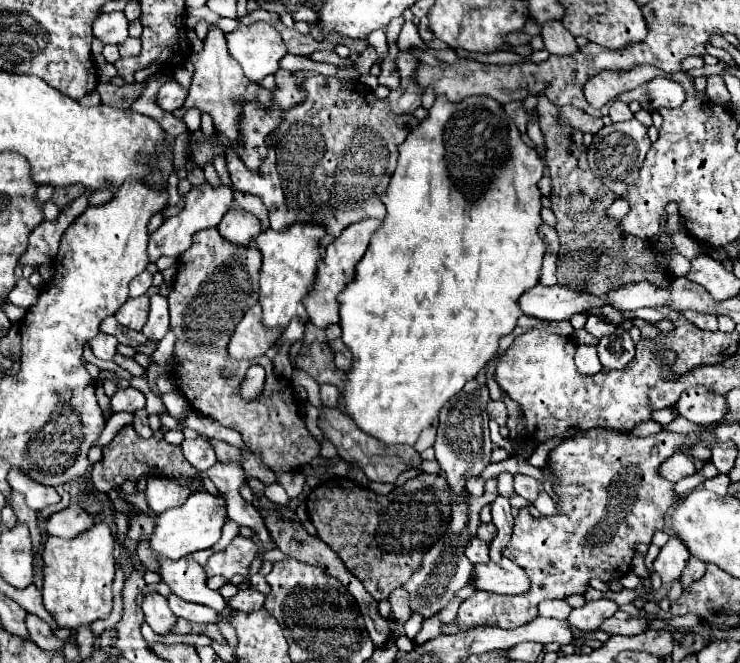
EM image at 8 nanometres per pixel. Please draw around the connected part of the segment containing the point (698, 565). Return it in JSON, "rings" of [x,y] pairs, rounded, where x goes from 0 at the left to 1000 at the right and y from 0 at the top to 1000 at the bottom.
{"rings":[[[934,840],[931,852],[926,855],[926,864],[920,867],[923,885],[931,885],[936,876],[942,876],[953,864],[953,855],[955,855],[953,846],[942,846],[942,840]]]}

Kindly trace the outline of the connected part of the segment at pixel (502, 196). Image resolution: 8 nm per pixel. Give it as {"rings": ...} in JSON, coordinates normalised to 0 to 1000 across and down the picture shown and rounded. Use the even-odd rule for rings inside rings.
{"rings":[[[591,146],[580,173],[566,186],[561,198],[553,201],[550,213],[539,219],[536,255],[528,264],[523,288],[515,294],[518,309],[523,312],[523,327],[515,342],[504,351],[496,382],[482,400],[480,421],[458,442],[458,469],[461,469],[461,496],[464,517],[477,532],[477,554],[469,563],[469,578],[464,590],[464,605],[469,611],[469,626],[477,629],[482,644],[520,671],[561,671],[566,653],[593,629],[596,614],[618,596],[631,575],[636,575],[658,548],[666,541],[674,508],[691,502],[699,490],[699,481],[707,475],[701,463],[701,448],[712,436],[728,427],[731,394],[736,382],[736,363],[731,363],[728,342],[731,330],[731,291],[726,285],[728,270],[734,267],[736,246],[728,240],[726,228],[712,222],[704,213],[704,204],[682,170],[680,158],[664,146],[631,146],[623,155],[609,155],[601,146]]]}

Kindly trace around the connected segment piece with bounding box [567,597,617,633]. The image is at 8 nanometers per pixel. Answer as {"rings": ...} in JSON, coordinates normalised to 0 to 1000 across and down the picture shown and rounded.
{"rings":[[[809,903],[809,906],[796,906],[782,919],[774,919],[769,928],[769,940],[777,943],[782,952],[796,955],[796,952],[807,952],[812,937],[818,937],[820,931],[826,931],[834,922],[834,913],[826,903]]]}

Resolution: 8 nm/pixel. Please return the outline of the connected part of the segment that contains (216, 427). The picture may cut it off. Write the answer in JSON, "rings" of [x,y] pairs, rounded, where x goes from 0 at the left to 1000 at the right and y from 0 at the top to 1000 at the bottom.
{"rings":[[[258,621],[253,627],[249,643],[265,649],[280,661],[301,664],[323,677],[331,676],[324,653],[300,643],[296,637],[274,624]]]}

